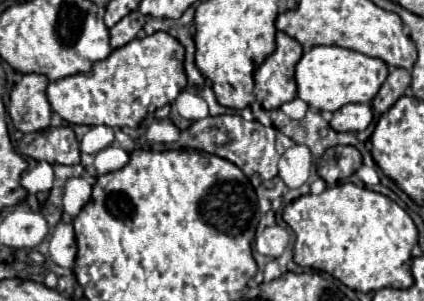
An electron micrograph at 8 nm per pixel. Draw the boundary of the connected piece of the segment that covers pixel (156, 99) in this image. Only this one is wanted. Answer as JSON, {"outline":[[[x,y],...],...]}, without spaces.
{"outline":[[[165,31],[133,39],[115,49],[107,59],[95,63],[89,73],[51,81],[47,87],[47,99],[51,109],[67,123],[135,129],[149,113],[173,103],[185,89],[187,77],[183,71],[183,55],[183,45]]]}

